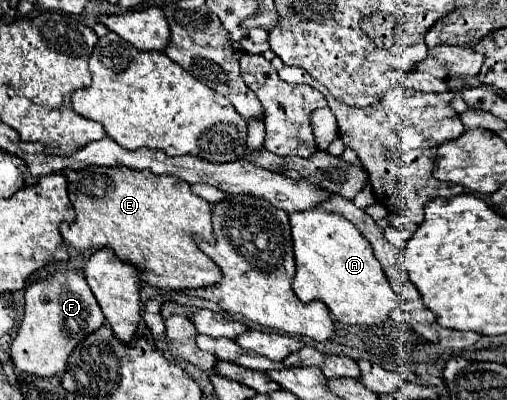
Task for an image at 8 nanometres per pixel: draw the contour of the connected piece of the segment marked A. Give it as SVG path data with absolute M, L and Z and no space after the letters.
M309 209L289 215L293 225L295 251L295 285L293 291L303 303L323 301L331 315L345 325L381 325L401 305L399 295L389 285L381 263L377 261L369 241L345 217Z

